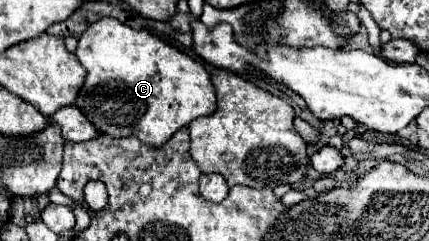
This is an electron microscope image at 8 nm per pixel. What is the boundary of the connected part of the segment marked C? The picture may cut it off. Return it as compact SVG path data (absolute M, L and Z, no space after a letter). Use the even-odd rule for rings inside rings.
M116 18L92 24L78 40L76 56L88 70L76 106L102 134L136 136L150 146L162 146L176 130L216 110L216 92L200 62Z

